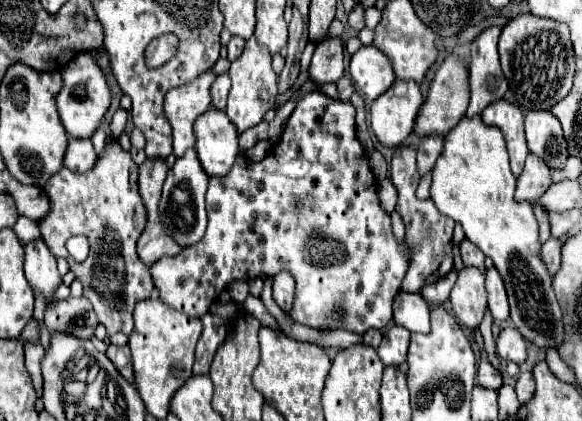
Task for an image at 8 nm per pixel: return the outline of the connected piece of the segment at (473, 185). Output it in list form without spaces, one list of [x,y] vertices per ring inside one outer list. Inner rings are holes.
[[[463,117],[457,127],[453,127],[445,135],[445,147],[437,165],[433,169],[431,183],[431,199],[437,209],[459,223],[465,231],[465,237],[475,243],[487,257],[493,259],[497,271],[503,277],[509,305],[511,305],[511,321],[521,331],[525,339],[535,343],[541,349],[559,349],[565,339],[565,325],[561,305],[553,291],[553,275],[547,271],[541,261],[541,241],[539,241],[539,225],[533,215],[533,207],[529,201],[515,201],[515,177],[509,169],[509,157],[503,143],[503,135],[497,127],[487,127],[479,117]]]

